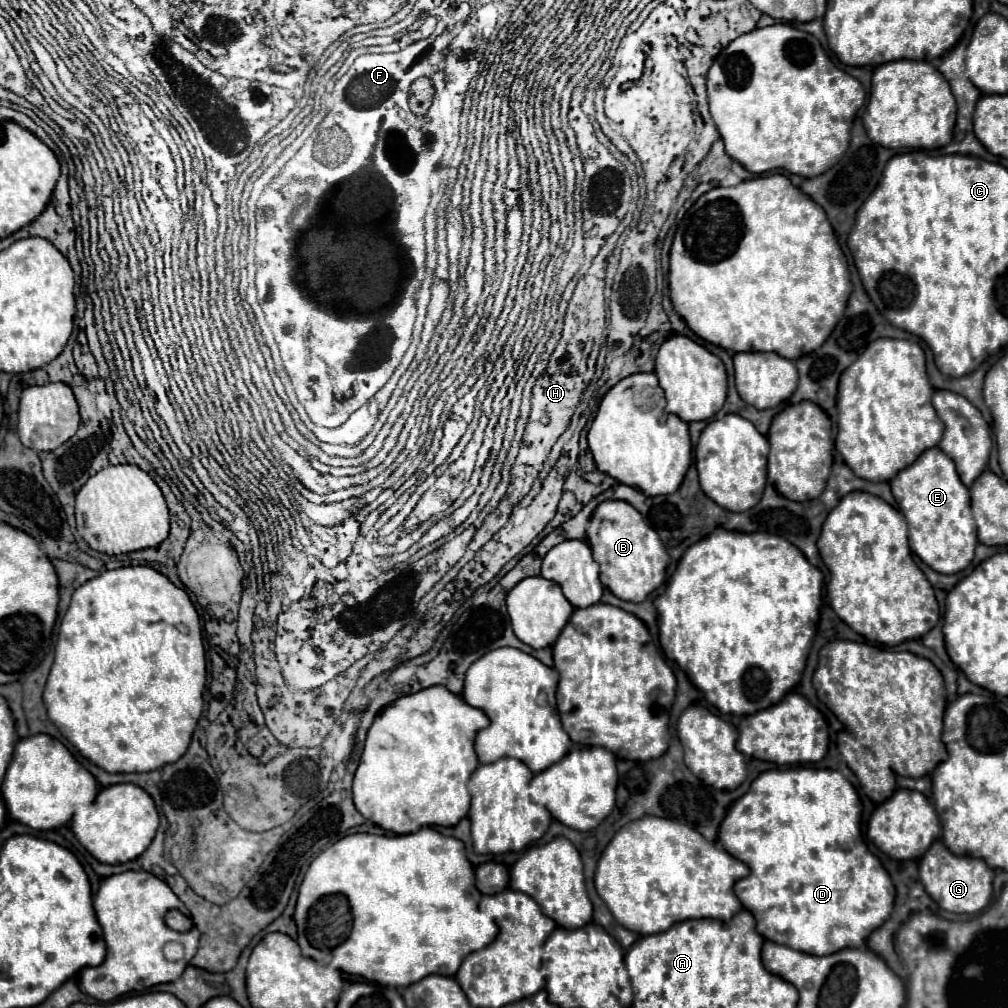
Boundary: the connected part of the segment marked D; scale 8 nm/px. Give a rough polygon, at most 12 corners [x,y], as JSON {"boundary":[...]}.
{"boundary":[[770,769],[718,841],[756,931],[864,947],[894,885],[840,771]]}

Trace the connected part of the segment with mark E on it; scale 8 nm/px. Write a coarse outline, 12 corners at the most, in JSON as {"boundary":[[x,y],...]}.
{"boundary":[[926,449],[892,481],[910,549],[938,573],[974,559],[970,493]]}

